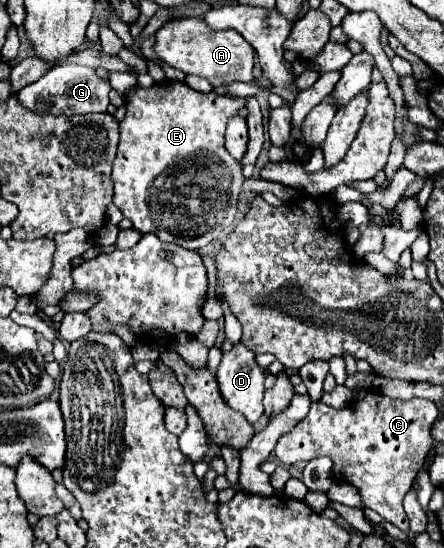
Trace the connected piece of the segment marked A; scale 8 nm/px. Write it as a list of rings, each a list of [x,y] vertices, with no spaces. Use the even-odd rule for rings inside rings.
[[[171,19],[155,33],[153,49],[163,63],[183,71],[185,75],[205,77],[213,87],[223,87],[233,81],[253,83],[251,71],[255,49],[237,31],[205,29],[201,19]]]

